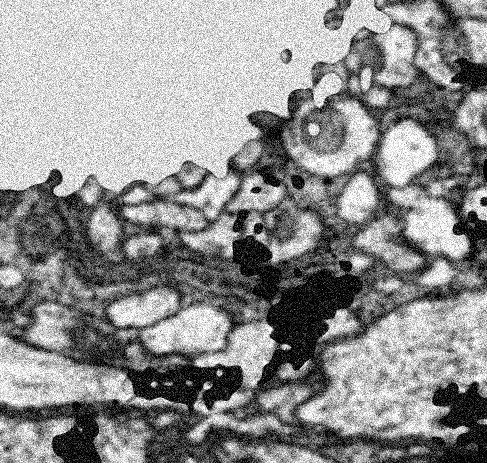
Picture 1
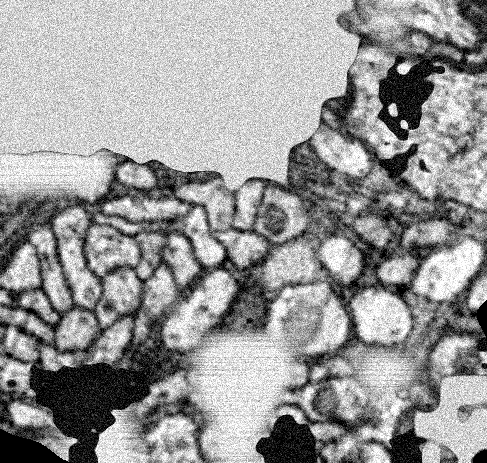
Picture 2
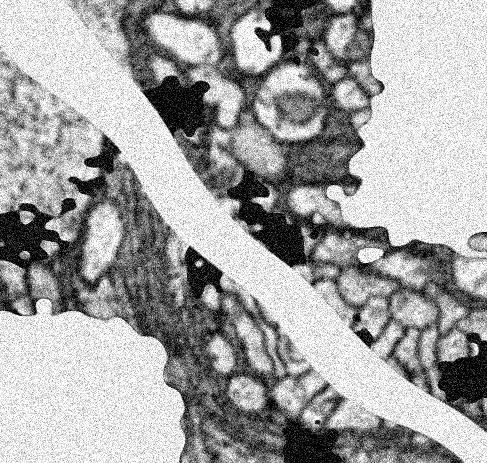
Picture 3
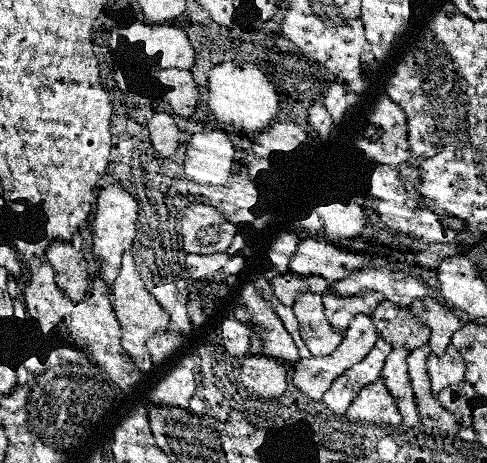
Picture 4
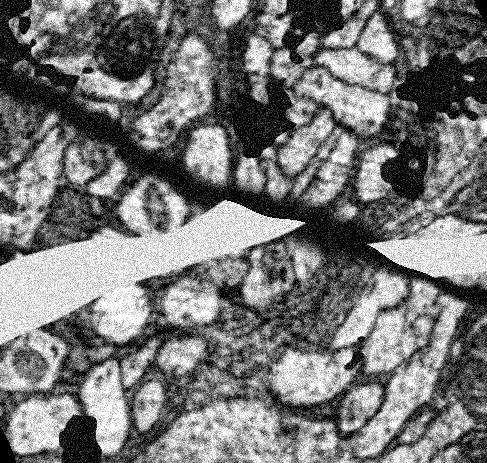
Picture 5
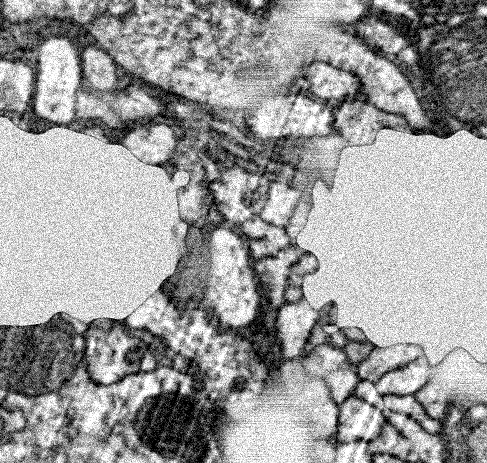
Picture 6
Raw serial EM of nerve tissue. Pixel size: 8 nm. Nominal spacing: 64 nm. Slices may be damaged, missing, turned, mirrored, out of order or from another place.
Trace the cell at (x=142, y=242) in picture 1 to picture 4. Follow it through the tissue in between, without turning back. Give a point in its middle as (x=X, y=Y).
(x=236, y=334)

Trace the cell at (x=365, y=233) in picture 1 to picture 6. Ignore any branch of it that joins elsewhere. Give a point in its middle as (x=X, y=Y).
(x=133, y=103)

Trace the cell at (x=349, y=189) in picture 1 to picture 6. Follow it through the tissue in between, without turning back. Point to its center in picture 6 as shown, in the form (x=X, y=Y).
(x=146, y=147)

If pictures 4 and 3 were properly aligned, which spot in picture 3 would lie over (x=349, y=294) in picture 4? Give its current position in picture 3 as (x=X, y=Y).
(x=360, y=282)

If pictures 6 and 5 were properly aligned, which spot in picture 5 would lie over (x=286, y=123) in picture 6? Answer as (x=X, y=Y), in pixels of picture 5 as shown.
(x=318, y=369)

